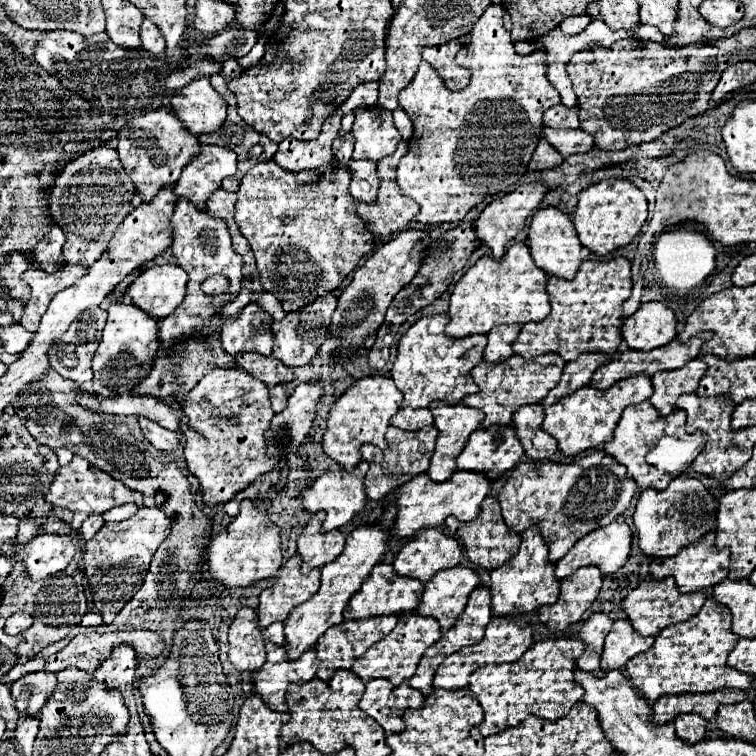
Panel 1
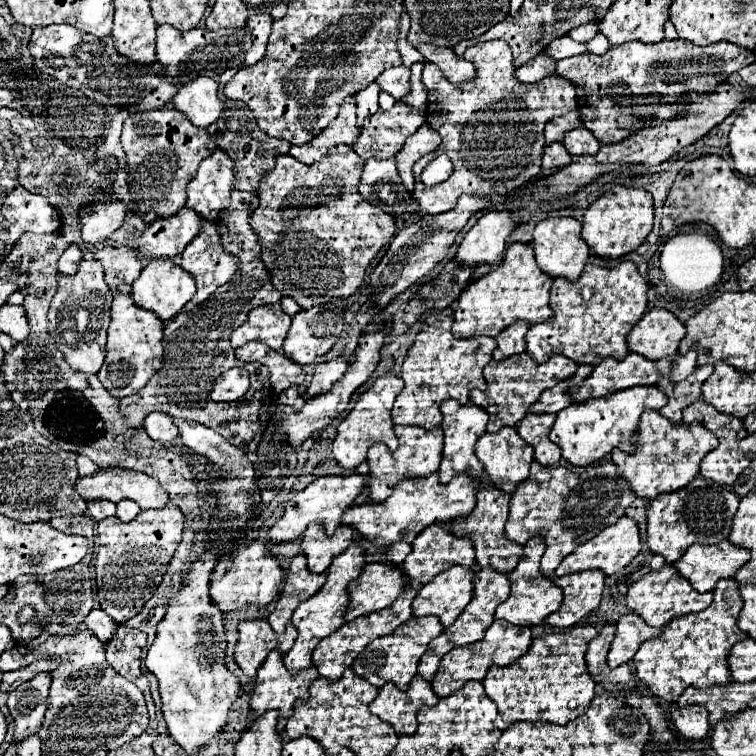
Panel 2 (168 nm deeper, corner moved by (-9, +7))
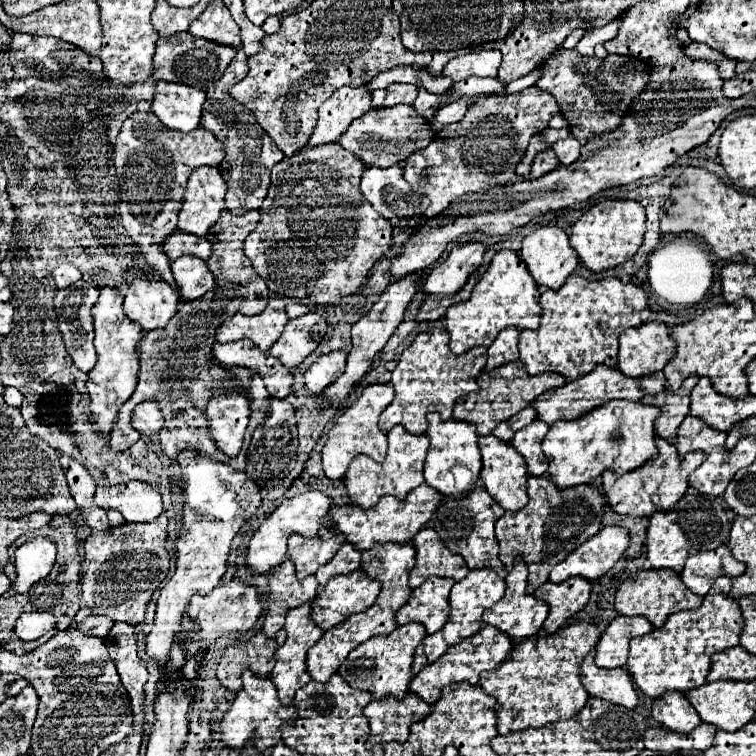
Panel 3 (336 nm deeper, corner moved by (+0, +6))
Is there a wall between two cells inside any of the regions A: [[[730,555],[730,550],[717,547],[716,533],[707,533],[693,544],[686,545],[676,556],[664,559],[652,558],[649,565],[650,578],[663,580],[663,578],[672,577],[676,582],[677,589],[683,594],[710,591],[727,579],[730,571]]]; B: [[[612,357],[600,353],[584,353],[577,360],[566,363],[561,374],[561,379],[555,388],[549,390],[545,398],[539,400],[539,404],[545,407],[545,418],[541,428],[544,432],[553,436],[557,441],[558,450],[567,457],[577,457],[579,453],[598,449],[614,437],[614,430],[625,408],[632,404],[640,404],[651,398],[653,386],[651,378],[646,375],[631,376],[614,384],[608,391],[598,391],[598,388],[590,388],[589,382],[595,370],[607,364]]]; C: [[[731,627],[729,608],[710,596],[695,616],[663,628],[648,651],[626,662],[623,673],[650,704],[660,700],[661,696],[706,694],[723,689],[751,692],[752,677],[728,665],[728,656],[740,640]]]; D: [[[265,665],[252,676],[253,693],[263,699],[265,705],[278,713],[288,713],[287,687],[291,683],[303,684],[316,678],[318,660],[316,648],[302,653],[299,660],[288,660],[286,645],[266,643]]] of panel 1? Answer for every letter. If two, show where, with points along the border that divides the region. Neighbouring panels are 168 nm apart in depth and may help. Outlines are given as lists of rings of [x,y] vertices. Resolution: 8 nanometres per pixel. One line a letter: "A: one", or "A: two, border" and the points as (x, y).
A: one
B: two, border (588, 385), (579, 387), (571, 394), (545, 407)
C: one
D: one

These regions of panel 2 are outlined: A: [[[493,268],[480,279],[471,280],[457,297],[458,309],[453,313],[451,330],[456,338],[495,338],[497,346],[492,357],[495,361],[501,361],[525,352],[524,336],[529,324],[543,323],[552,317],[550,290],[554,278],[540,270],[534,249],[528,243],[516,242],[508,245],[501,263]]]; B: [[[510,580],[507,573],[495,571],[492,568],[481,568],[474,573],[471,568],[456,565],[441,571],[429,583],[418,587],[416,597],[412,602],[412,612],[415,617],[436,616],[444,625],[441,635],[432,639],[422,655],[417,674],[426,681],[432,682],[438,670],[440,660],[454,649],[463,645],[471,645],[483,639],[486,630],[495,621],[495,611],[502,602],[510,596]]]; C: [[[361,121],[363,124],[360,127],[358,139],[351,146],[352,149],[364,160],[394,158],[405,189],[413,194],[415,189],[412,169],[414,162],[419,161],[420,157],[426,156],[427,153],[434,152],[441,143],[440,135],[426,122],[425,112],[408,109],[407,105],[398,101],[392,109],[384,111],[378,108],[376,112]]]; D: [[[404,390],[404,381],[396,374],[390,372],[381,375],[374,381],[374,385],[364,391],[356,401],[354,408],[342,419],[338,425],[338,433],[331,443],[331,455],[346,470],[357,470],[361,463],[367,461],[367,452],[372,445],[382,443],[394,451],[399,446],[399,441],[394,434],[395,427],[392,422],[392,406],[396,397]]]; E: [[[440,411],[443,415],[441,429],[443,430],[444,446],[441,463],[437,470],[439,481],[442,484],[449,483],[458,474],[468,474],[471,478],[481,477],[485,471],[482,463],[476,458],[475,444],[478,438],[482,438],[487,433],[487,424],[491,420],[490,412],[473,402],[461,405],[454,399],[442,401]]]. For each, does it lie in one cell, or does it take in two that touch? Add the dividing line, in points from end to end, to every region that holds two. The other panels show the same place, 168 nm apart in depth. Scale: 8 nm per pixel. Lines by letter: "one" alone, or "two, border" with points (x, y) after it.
A: two, border (529, 323), (526, 320), (515, 320), (507, 325), (495, 338)
B: two, border (475, 573), (473, 576), (471, 599), (453, 623), (444, 628)
C: two, border (425, 122), (405, 140), (394, 157)
D: one
E: one

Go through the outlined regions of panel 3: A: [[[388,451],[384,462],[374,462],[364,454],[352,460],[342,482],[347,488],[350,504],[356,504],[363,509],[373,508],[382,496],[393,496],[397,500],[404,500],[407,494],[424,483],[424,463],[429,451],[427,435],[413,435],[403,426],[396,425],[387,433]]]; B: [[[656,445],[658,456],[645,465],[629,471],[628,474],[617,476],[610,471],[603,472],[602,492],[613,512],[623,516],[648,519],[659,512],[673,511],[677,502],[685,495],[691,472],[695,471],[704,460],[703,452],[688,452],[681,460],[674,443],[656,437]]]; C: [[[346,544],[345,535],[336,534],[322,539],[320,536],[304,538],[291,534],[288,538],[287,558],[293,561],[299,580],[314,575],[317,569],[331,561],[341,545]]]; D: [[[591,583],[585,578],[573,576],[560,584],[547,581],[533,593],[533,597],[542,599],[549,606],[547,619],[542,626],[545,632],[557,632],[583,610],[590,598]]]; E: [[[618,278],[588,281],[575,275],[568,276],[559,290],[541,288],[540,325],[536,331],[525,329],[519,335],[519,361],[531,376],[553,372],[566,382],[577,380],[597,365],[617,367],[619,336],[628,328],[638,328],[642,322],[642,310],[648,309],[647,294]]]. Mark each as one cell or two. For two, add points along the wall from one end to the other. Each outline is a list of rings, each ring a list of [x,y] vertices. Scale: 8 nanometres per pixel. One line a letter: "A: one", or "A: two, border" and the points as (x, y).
A: one
B: one
C: one
D: one
E: one

